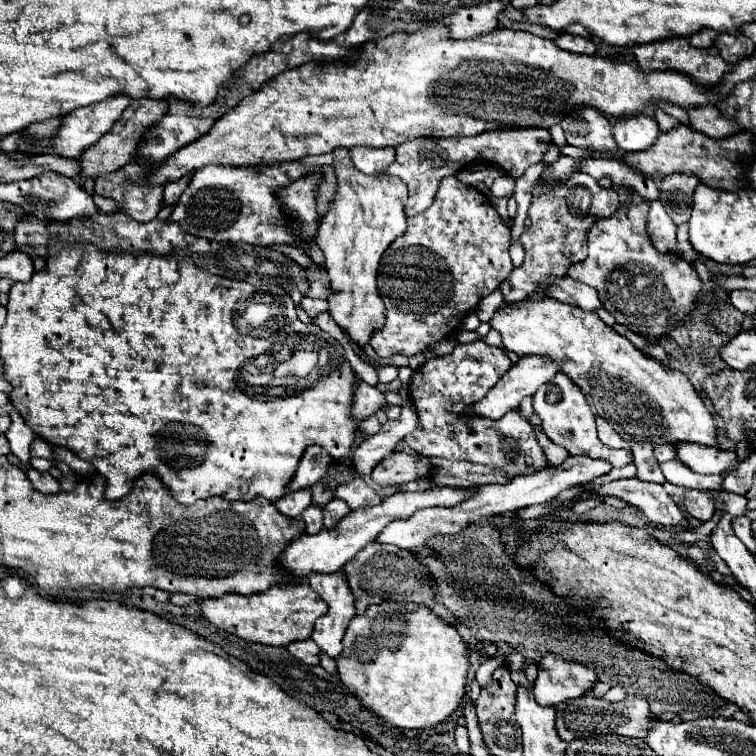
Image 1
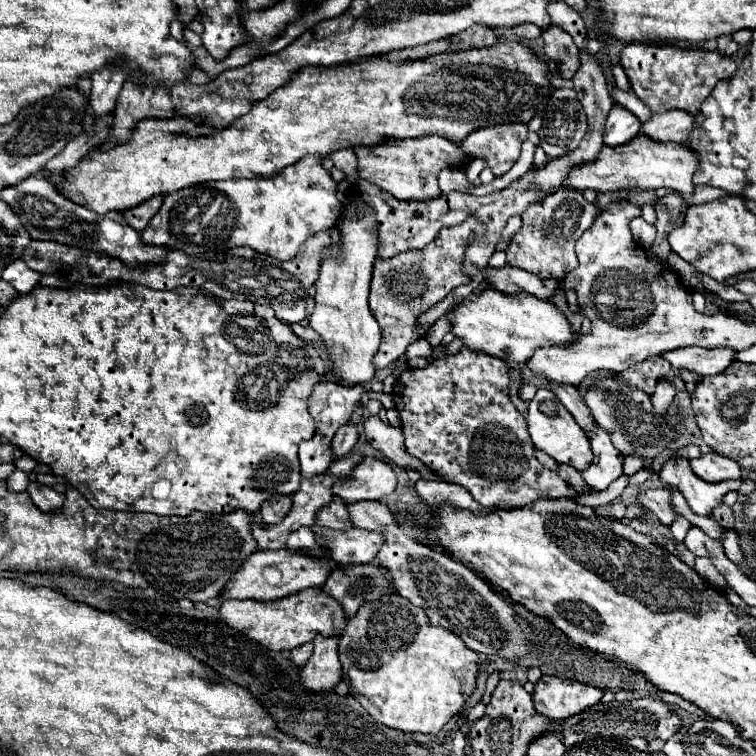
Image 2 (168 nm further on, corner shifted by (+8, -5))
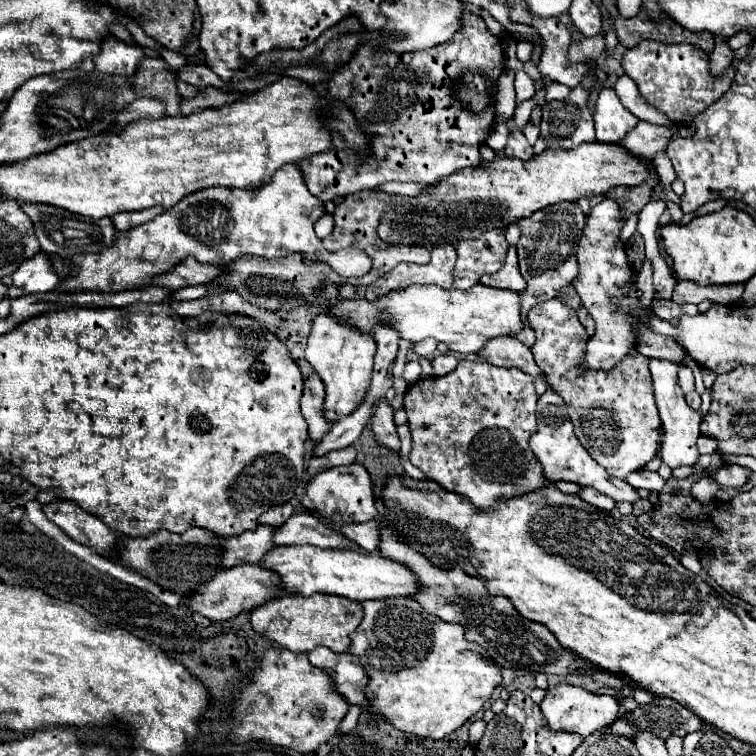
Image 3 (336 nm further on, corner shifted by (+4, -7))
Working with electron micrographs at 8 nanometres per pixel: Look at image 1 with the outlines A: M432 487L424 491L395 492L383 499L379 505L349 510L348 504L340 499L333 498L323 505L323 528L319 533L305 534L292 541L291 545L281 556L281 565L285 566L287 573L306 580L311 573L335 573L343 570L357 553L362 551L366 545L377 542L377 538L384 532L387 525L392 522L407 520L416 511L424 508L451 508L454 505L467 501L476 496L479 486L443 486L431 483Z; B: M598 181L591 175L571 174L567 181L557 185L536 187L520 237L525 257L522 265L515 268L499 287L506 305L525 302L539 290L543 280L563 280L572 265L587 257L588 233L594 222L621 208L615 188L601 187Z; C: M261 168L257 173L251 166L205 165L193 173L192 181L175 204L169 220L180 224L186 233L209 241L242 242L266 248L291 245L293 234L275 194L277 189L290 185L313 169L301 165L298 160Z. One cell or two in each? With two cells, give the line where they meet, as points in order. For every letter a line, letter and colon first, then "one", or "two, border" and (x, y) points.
A: two, border (349, 510), (331, 528), (323, 528)
B: one
C: one

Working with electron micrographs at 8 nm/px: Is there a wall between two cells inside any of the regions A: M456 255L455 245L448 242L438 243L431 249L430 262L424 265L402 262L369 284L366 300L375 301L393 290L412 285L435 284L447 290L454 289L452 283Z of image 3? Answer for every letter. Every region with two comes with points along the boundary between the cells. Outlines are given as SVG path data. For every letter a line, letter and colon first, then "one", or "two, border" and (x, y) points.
A: one

